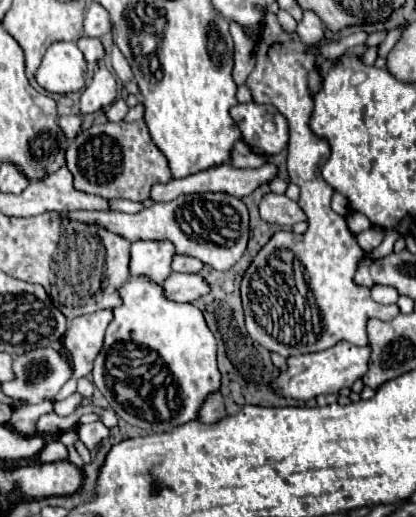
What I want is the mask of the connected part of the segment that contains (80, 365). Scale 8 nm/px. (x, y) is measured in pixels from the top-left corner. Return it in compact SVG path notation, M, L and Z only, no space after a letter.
M109 309L95 311L91 315L79 315L69 321L69 327L65 333L65 347L71 353L73 377L61 391L63 399L75 393L77 379L91 375L91 367L97 353L103 347L103 337L105 337L105 329L109 321L111 321Z

